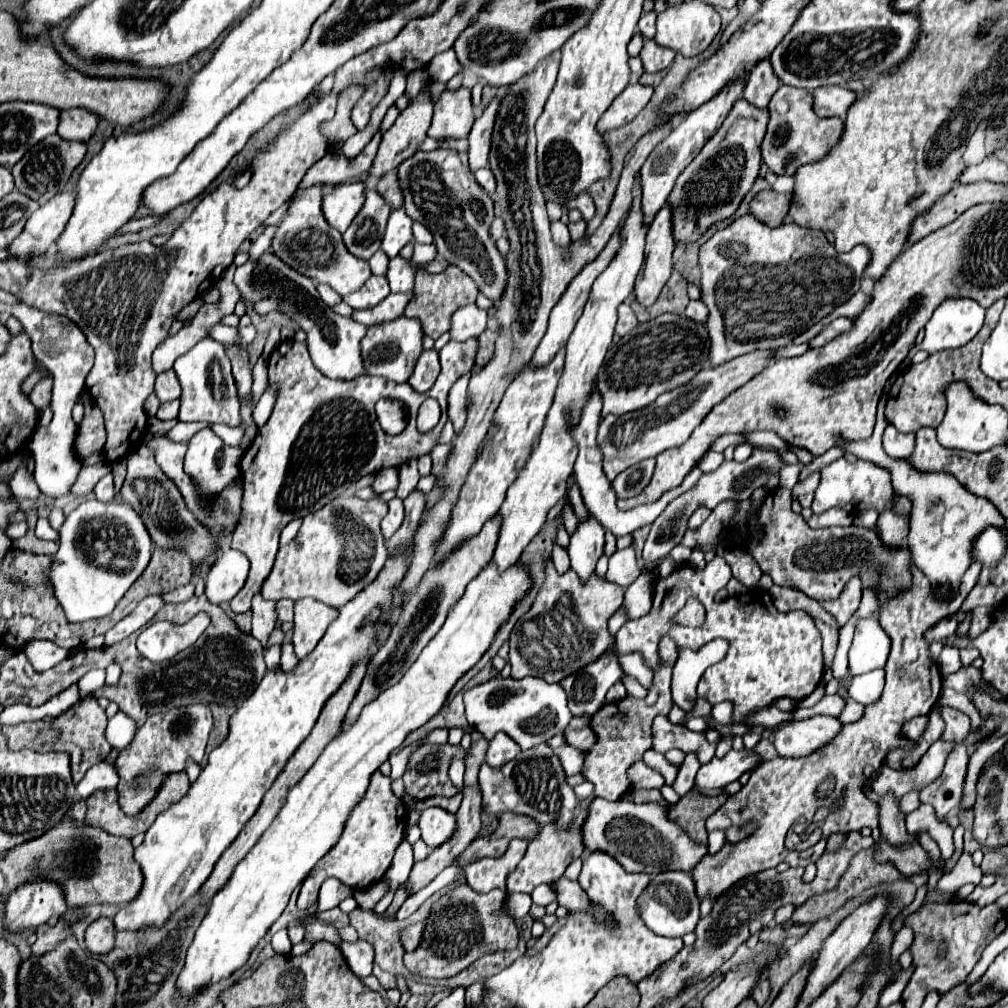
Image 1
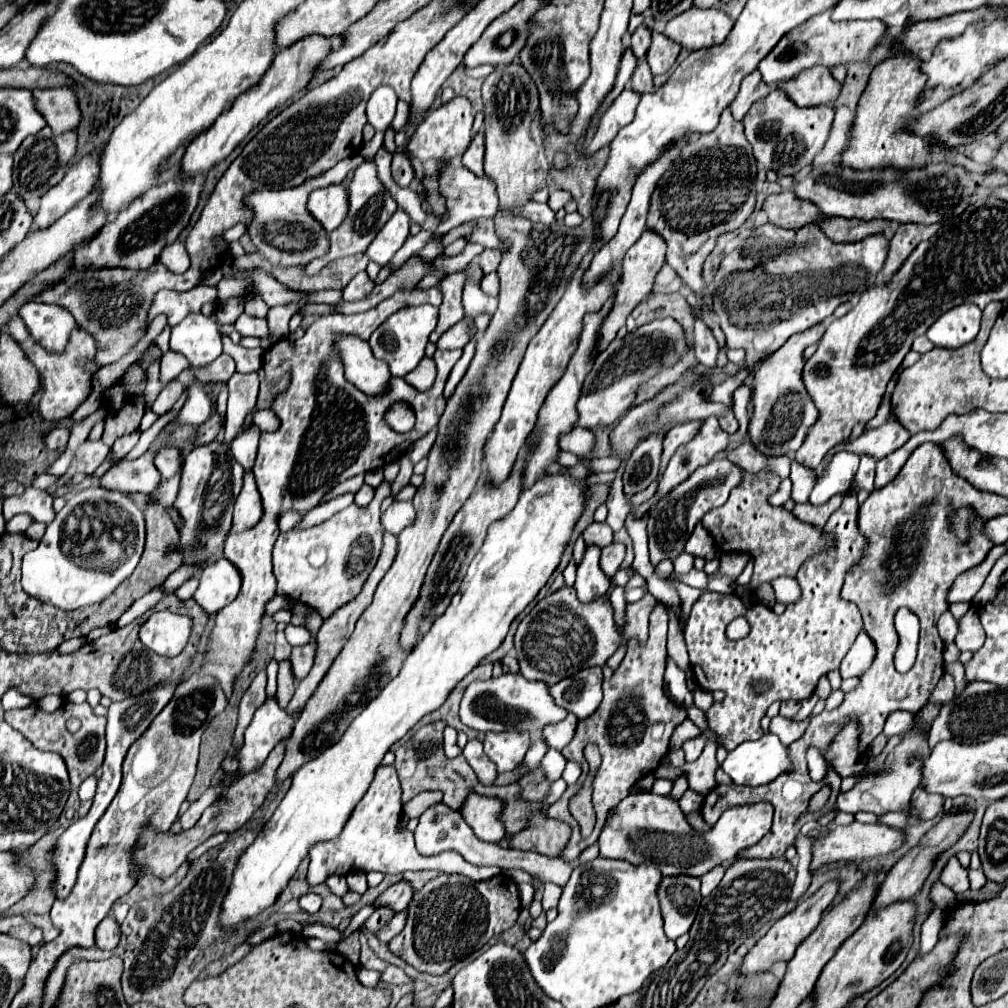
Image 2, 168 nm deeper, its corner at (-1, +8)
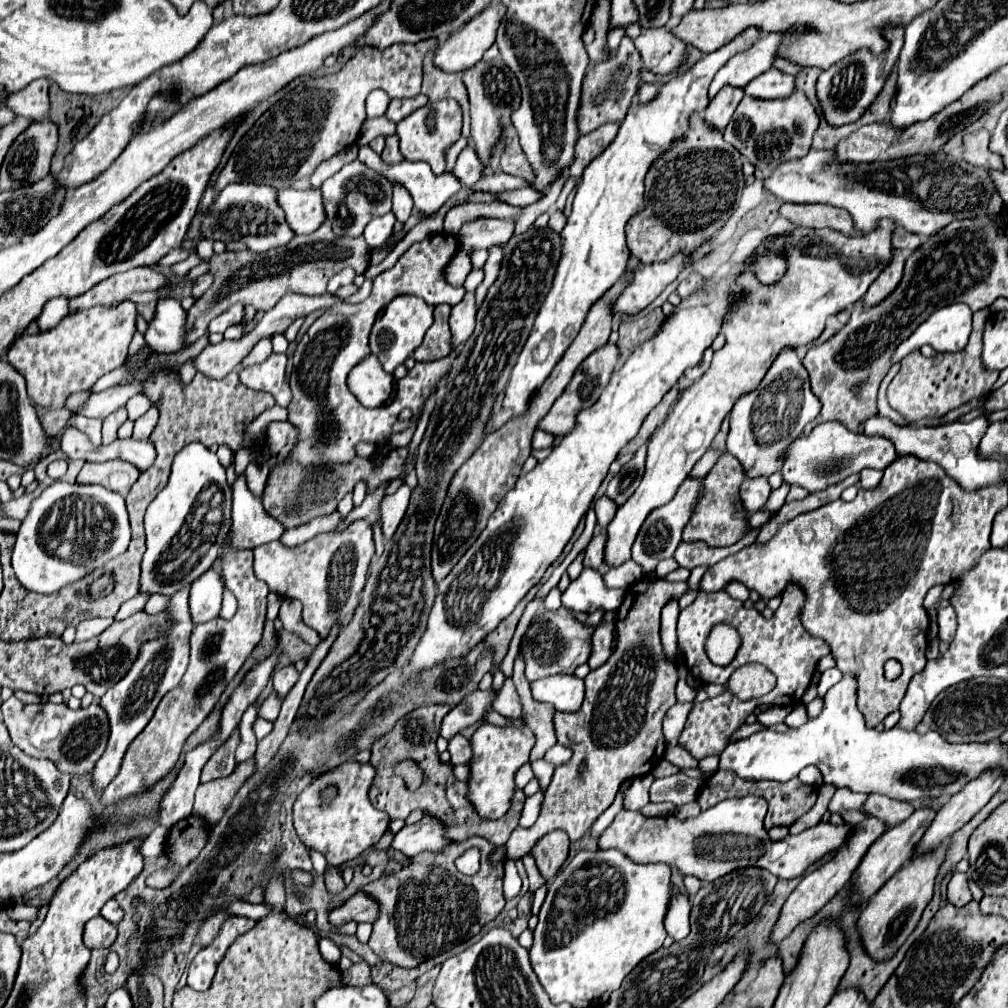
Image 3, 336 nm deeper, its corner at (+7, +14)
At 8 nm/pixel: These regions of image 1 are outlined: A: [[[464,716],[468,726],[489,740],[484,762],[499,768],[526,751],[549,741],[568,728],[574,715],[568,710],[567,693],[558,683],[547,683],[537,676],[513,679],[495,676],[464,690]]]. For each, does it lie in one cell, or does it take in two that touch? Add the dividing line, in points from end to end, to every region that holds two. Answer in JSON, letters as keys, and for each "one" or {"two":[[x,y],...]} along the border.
{"A":{"two":[[489,740],[498,732],[503,732],[508,734],[521,749]]}}

